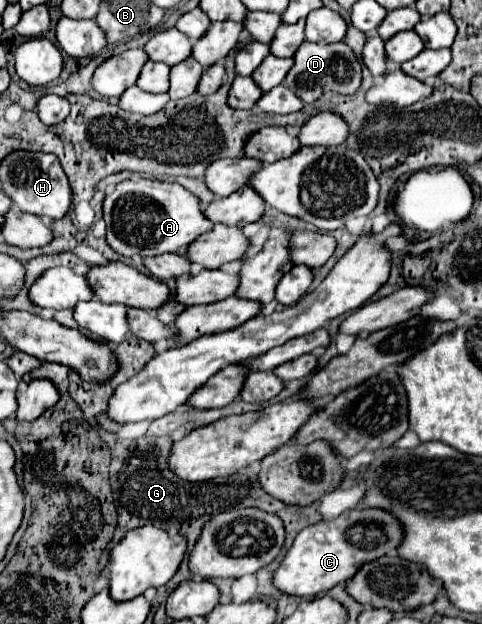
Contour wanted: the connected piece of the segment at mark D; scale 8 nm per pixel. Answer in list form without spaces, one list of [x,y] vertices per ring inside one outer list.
[[[302,42],[298,52],[294,54],[294,66],[284,78],[284,84],[304,102],[314,102],[320,98],[322,92],[338,92],[338,94],[352,94],[358,90],[362,80],[358,56],[344,44],[312,44]]]

